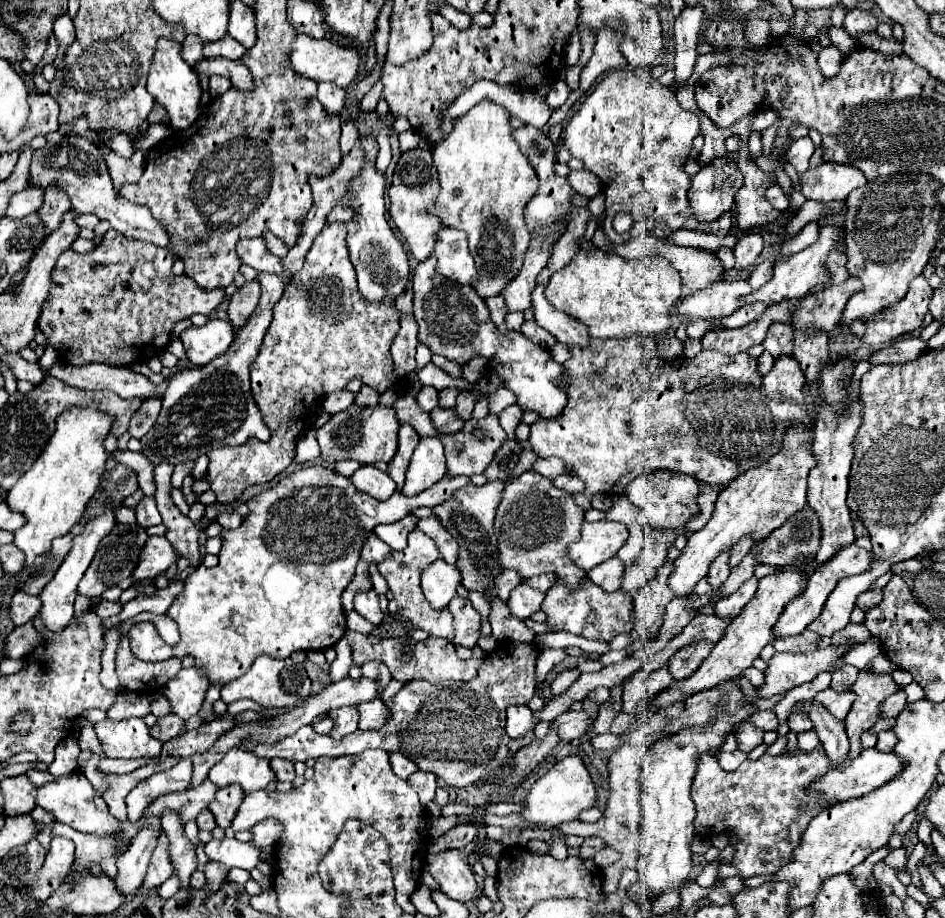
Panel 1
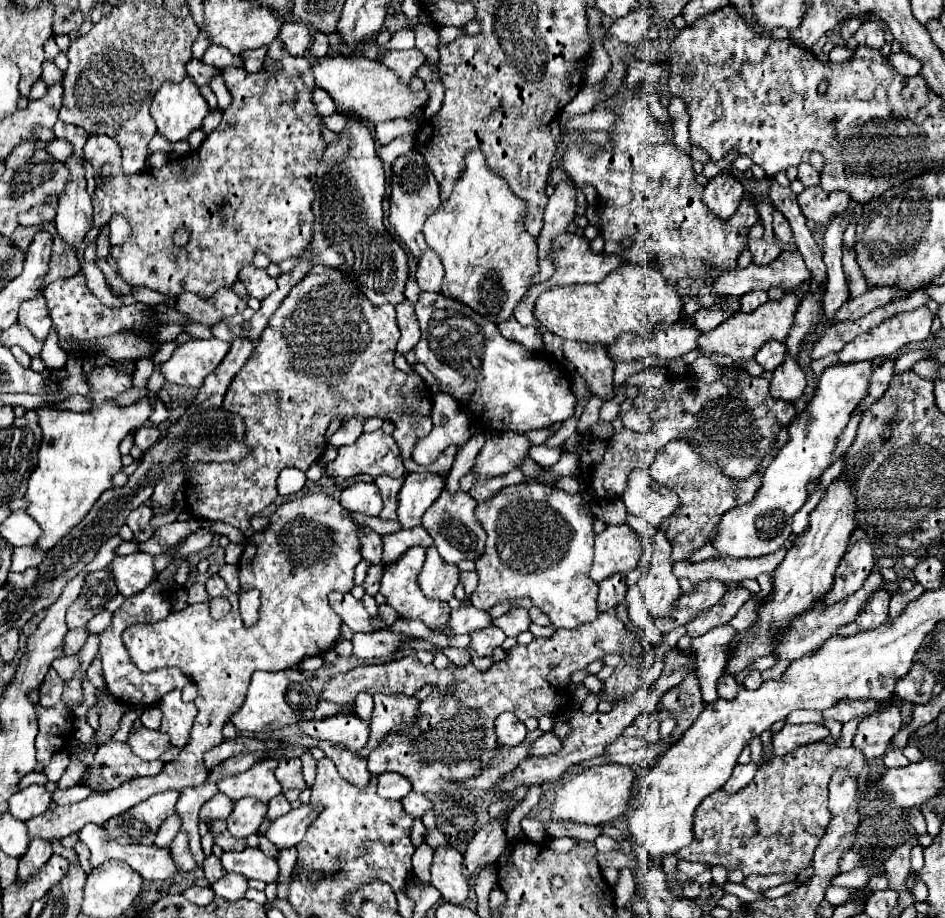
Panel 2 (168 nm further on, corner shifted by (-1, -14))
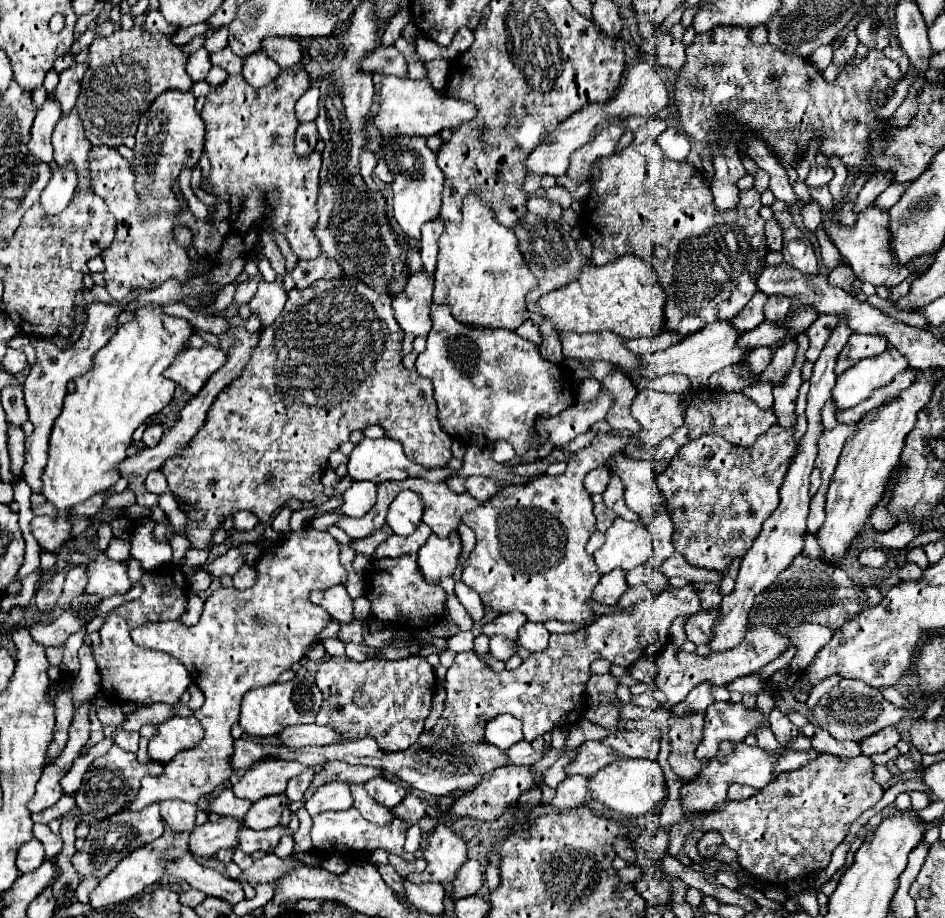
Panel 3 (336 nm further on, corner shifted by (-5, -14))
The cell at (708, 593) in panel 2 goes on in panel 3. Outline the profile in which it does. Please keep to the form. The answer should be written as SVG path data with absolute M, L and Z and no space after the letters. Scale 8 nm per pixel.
M695 584L683 588L665 588L655 600L638 602L625 612L609 612L571 634L551 634L549 646L531 652L529 658L515 670L493 672L473 652L459 652L445 676L445 710L437 720L433 734L451 742L483 742L483 728L499 714L513 714L524 723L523 738L533 742L539 734L551 732L557 726L573 724L583 716L585 684L589 680L589 666L597 658L605 658L623 668L645 655L645 648L659 641L659 632L667 630L677 616L695 614L701 608Z

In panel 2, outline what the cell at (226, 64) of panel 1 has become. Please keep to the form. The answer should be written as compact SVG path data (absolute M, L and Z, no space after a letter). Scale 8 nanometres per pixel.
M191 58L191 60L187 62L187 74L195 80L197 86L209 84L209 80L211 80L211 76L213 76L215 72L217 72L217 68L211 68L211 66L207 66L205 62L201 62L201 60Z

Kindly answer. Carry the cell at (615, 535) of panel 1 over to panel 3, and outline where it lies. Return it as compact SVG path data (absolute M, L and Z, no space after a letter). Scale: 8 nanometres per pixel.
M617 518L605 532L605 544L595 550L595 564L599 574L607 574L615 568L633 570L645 564L651 556L651 534L643 522L627 522Z

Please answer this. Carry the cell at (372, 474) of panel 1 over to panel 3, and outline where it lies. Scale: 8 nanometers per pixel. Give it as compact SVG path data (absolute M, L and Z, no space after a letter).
M353 482L351 488L343 492L341 512L359 518L365 516L377 502L377 486L373 482Z

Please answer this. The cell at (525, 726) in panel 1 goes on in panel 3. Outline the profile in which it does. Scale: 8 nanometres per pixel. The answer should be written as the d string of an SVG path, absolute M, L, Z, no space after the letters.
M501 714L495 720L487 722L485 728L485 742L495 744L503 750L511 748L513 744L517 744L519 740L523 740L523 732L521 732L521 720L511 716L511 714Z

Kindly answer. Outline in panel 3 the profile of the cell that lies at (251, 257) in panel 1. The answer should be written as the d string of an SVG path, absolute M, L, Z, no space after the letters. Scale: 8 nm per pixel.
M261 280L257 294L249 302L249 308L251 312L259 314L261 322L267 326L273 324L275 318L281 314L285 302L287 302L287 290L283 288L283 284Z

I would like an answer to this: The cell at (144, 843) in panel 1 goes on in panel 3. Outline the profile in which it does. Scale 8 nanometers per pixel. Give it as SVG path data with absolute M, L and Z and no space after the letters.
M163 800L161 802L161 816L165 824L175 832L191 832L195 826L195 804L187 804L183 800Z

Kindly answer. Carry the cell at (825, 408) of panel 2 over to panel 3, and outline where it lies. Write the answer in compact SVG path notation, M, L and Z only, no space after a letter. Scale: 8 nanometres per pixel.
M887 350L875 358L863 358L849 370L837 376L833 388L833 404L837 408L851 408L871 398L871 394L887 386L895 374L907 370L907 362L899 352Z

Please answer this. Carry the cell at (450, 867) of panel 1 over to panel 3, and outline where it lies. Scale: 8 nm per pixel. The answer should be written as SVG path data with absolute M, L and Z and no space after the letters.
M437 826L429 838L429 846L423 856L427 860L425 872L409 874L407 876L409 882L453 884L459 868L467 860L467 846L465 846L465 840L455 832L451 832L447 826Z

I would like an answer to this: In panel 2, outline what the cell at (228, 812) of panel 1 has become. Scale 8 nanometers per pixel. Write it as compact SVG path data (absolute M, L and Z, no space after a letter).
M241 798L235 804L233 814L227 818L227 828L235 838L247 838L259 832L259 826L267 814L267 804L255 798Z

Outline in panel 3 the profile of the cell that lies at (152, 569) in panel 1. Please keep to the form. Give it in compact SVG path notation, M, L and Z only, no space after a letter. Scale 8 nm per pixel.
M99 554L93 564L87 566L87 592L107 598L113 594L125 594L131 588L129 566L121 560L111 560L107 554Z

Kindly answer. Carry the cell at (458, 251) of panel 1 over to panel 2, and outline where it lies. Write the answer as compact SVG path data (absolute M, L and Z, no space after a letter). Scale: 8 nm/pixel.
M423 234L417 236L417 244L421 248L421 258L417 262L417 274L415 280L421 290L425 292L439 292L441 290L441 280L443 280L443 264L439 256L425 244Z

